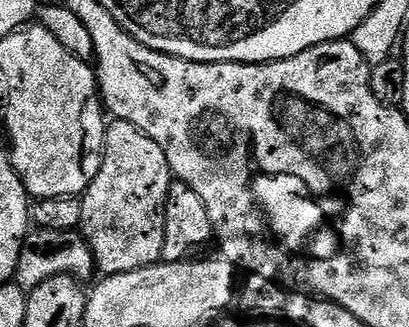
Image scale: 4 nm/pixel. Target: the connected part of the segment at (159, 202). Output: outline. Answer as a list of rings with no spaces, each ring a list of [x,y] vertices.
[[[113,120],[107,126],[104,162],[80,201],[82,236],[92,248],[92,260],[101,274],[138,271],[161,260],[164,208],[173,180],[162,147],[137,125]]]

